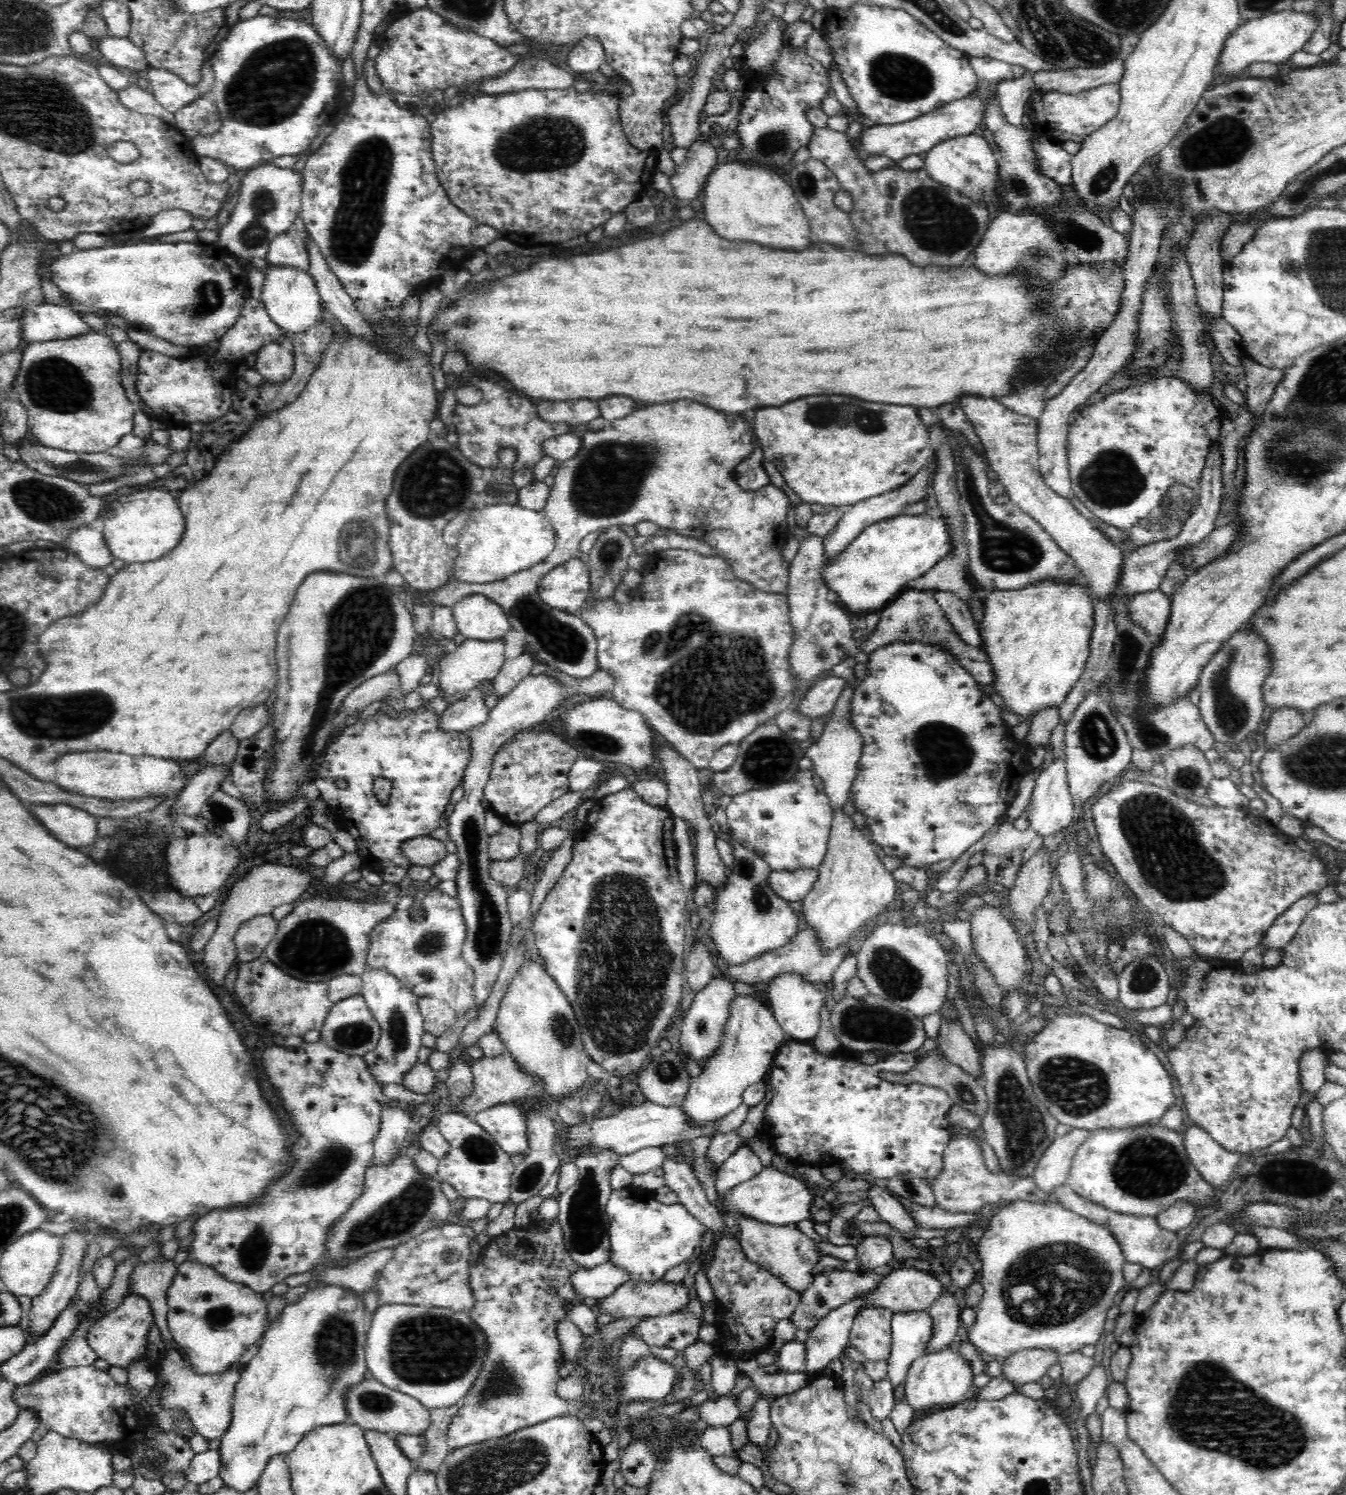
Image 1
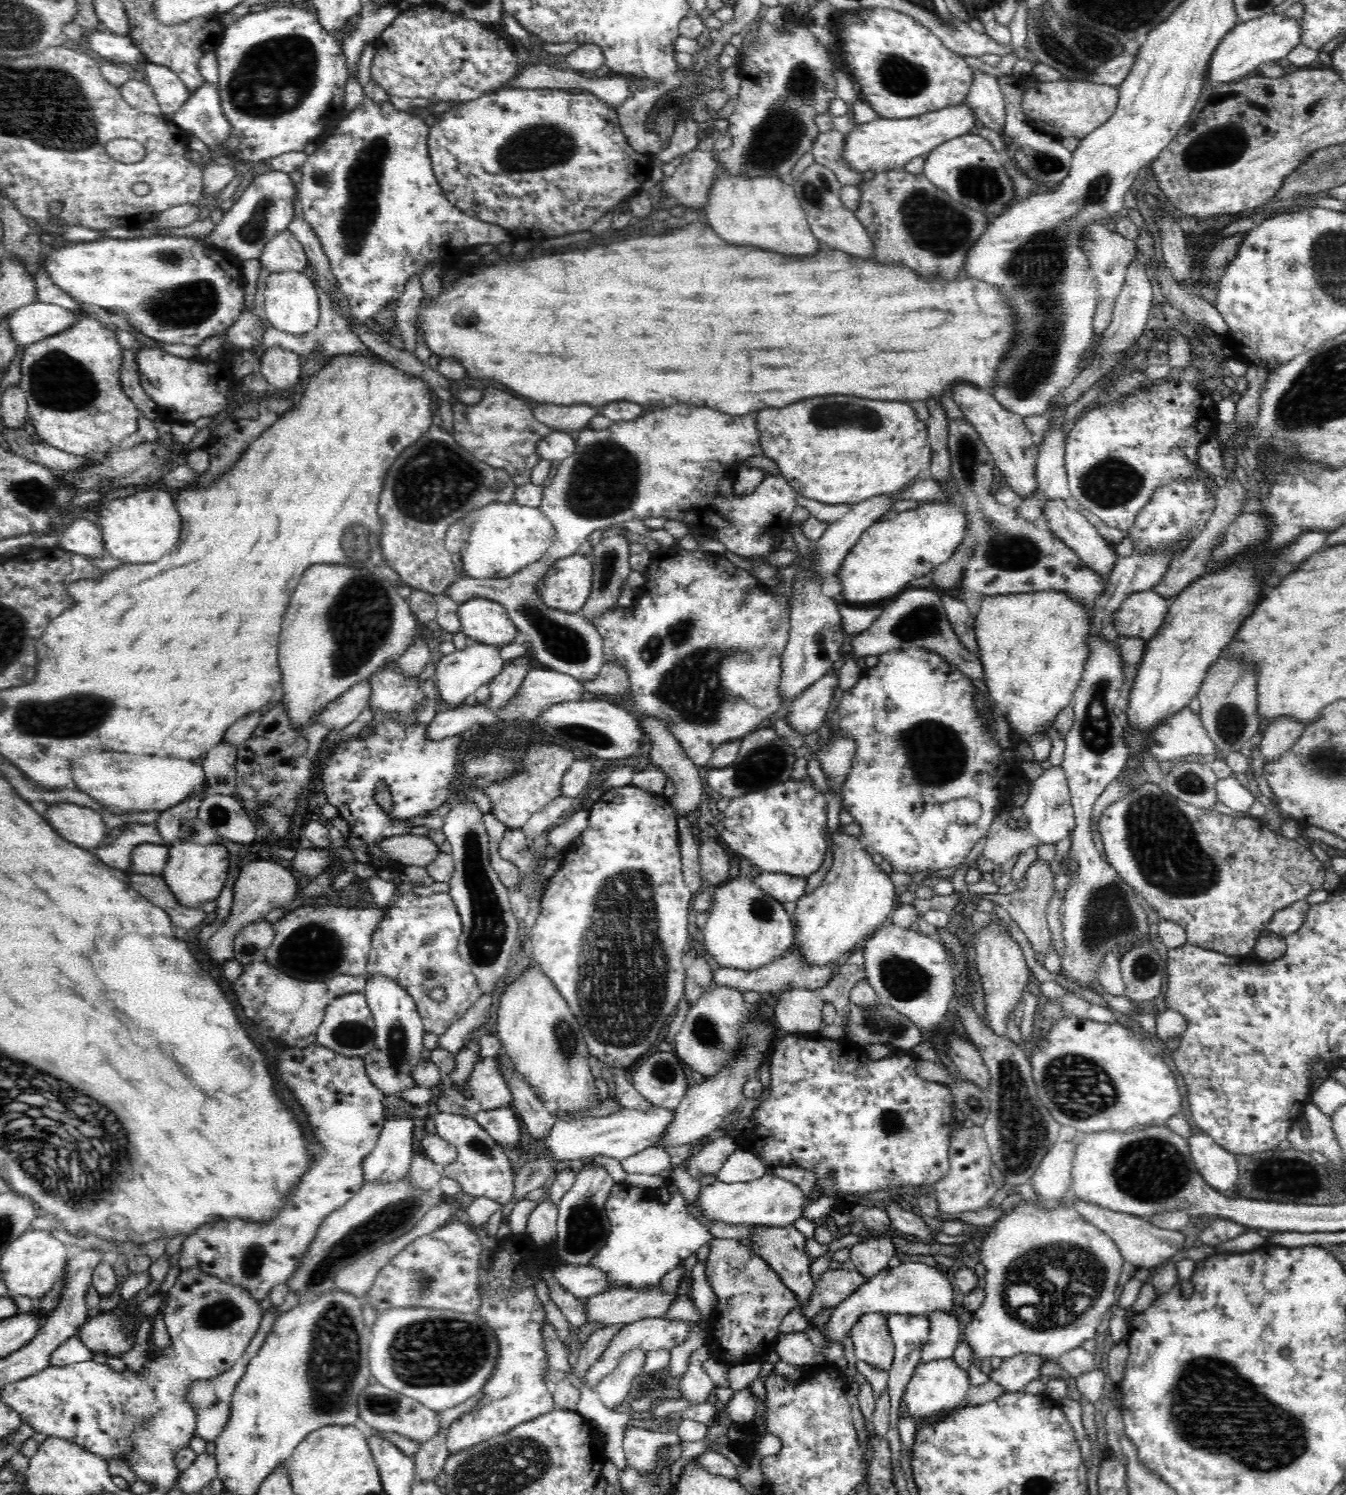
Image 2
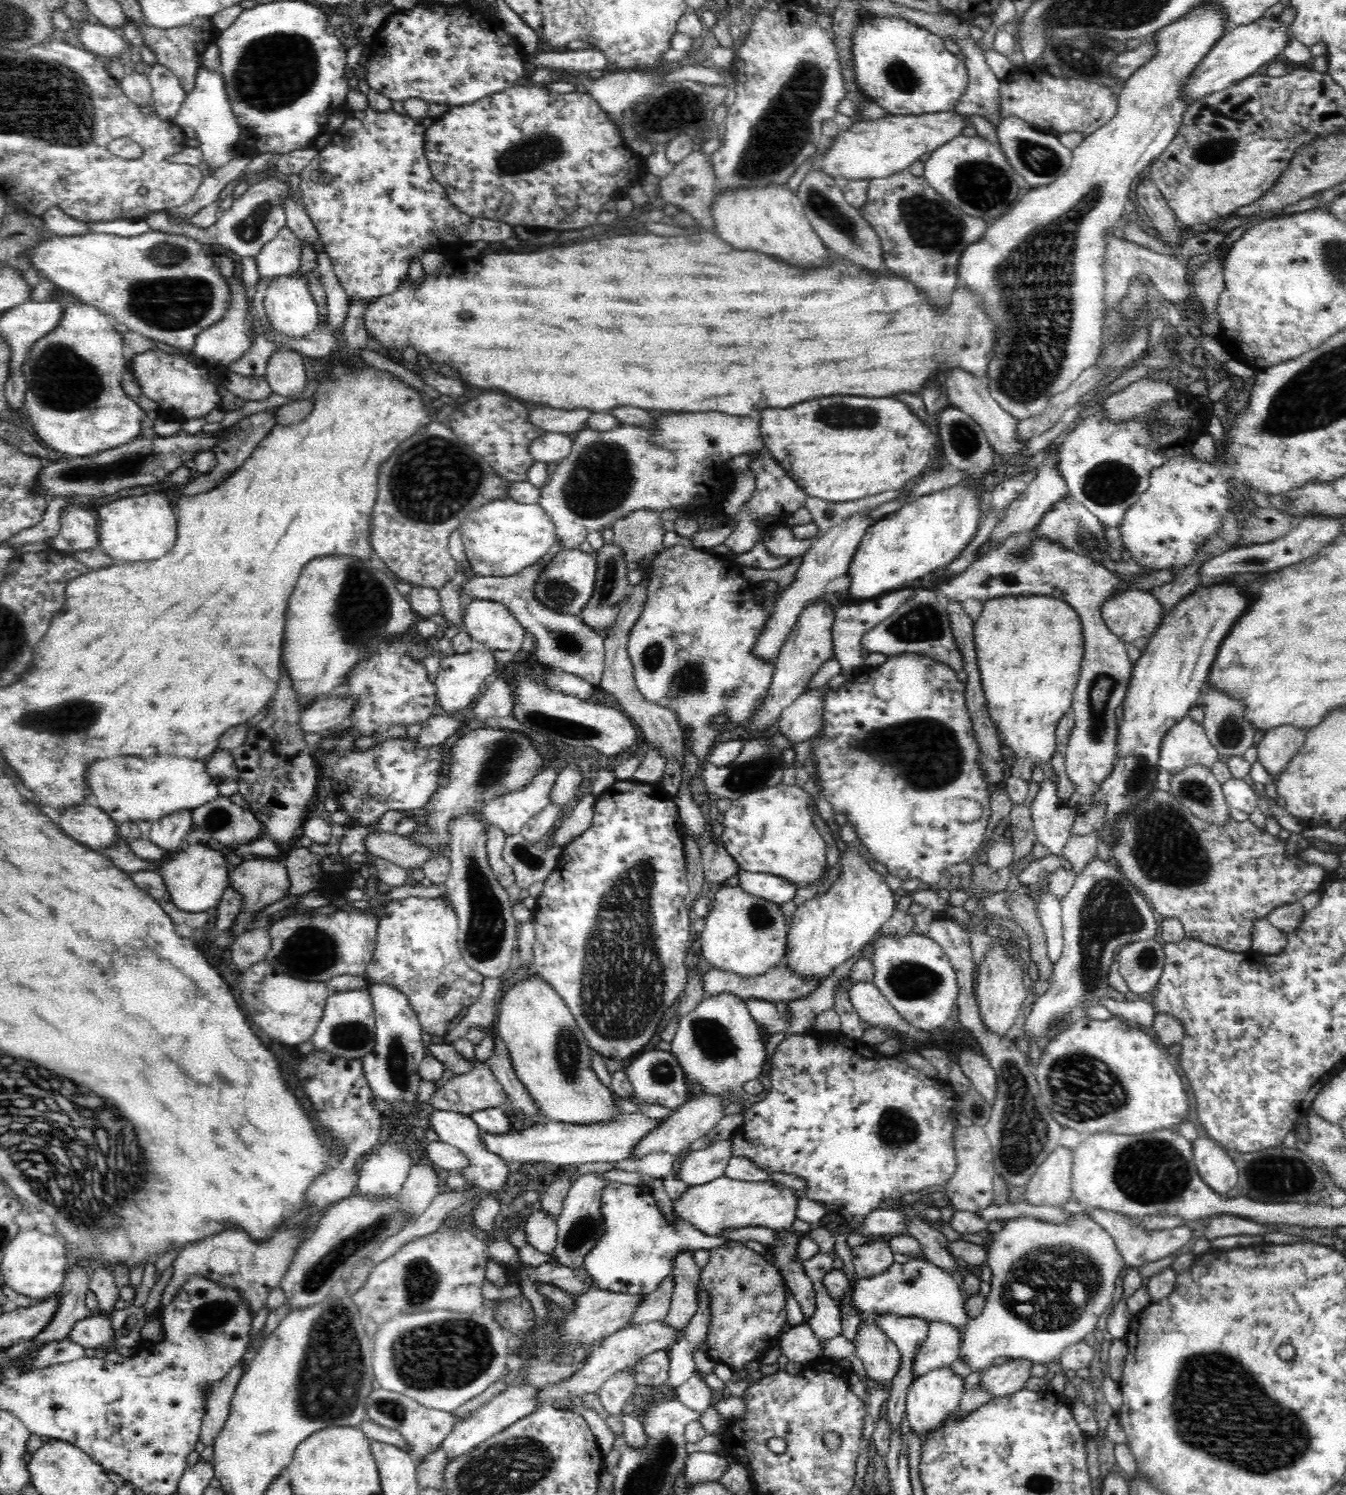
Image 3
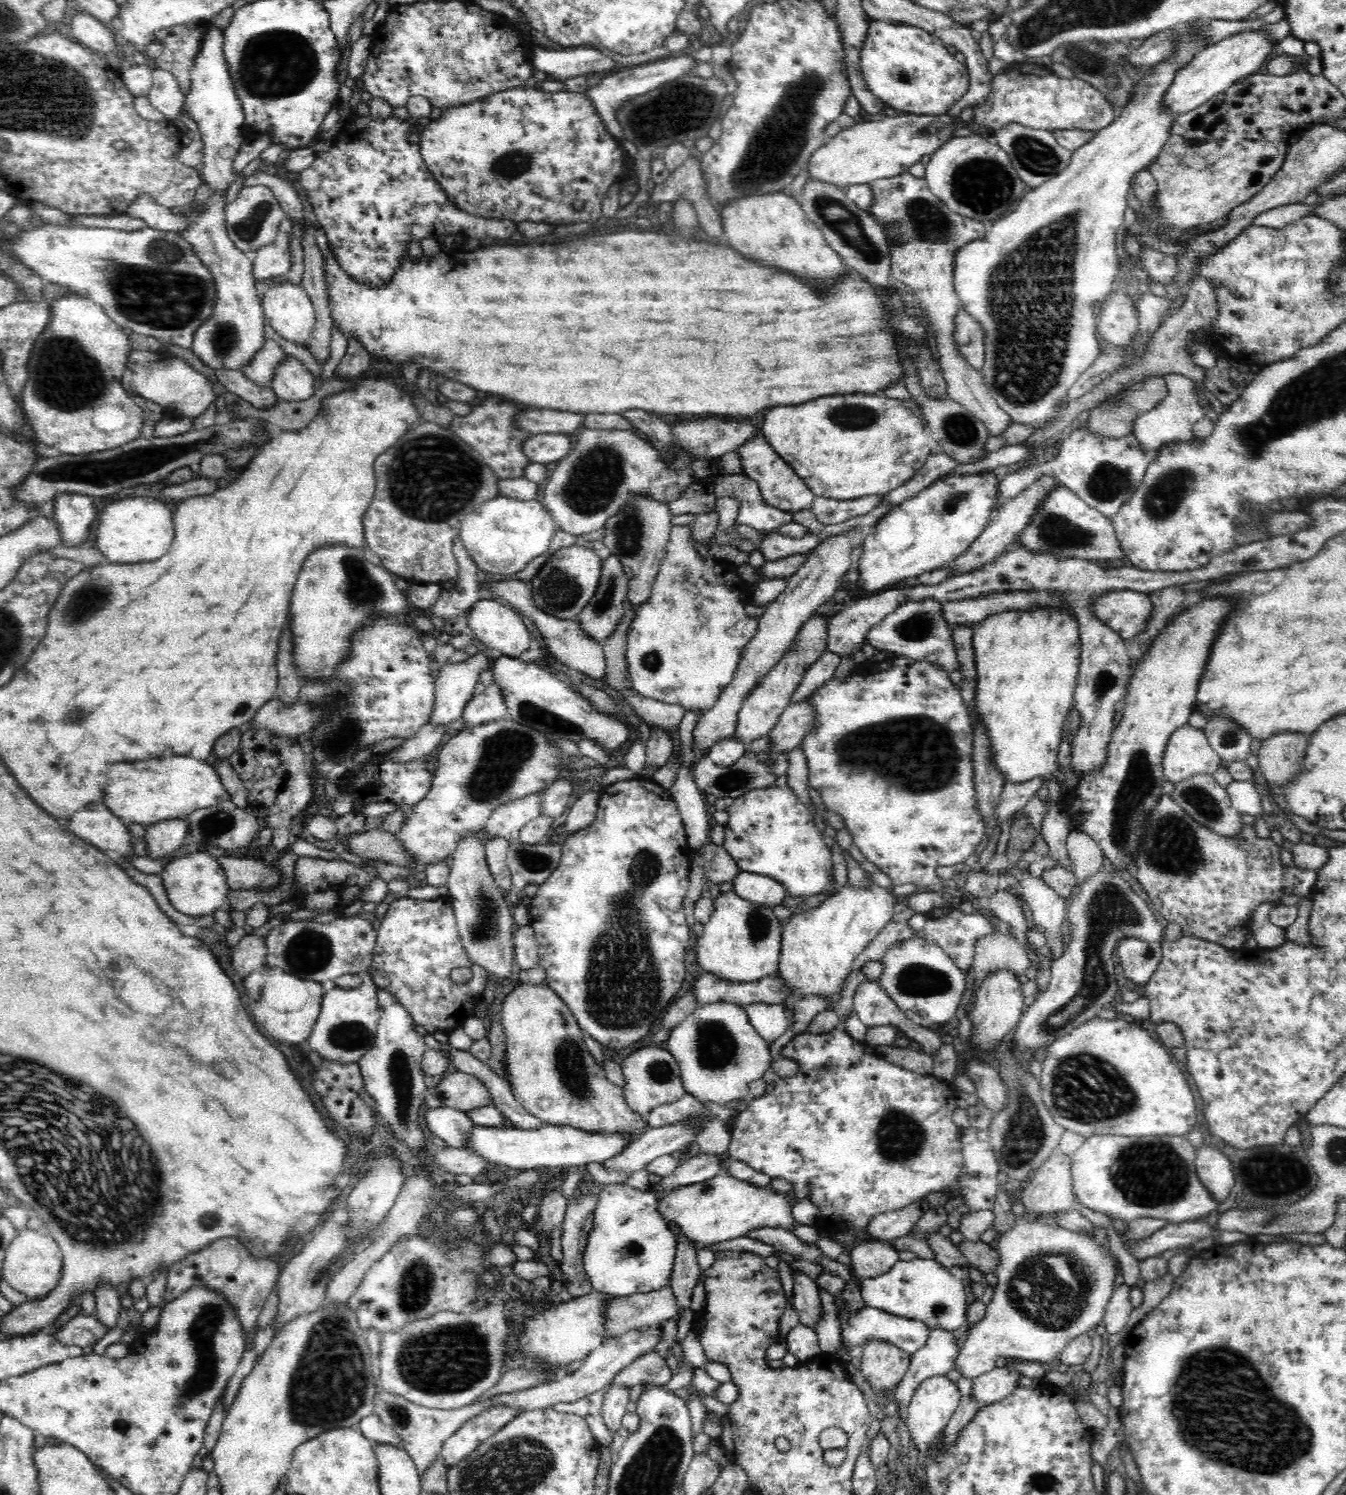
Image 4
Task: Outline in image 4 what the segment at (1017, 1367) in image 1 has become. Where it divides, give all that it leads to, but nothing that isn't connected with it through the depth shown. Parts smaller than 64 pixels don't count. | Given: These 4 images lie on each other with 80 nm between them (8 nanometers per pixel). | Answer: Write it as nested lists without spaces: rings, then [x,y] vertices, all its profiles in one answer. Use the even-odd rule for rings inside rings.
[[[993,1366],[990,1372],[977,1376],[972,1382],[972,1399],[981,1407],[998,1402],[1013,1394],[1020,1386],[1020,1373],[1008,1367]]]

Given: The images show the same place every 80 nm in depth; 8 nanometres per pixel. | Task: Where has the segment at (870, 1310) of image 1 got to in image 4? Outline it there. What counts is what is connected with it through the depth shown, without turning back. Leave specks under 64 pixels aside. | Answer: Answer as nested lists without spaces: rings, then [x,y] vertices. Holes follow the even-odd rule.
[[[872,1338],[862,1346],[861,1372],[870,1384],[872,1392],[876,1395],[875,1402],[890,1402],[888,1398],[892,1396],[903,1376],[910,1366],[911,1354],[906,1353],[897,1346],[885,1344],[877,1338]]]

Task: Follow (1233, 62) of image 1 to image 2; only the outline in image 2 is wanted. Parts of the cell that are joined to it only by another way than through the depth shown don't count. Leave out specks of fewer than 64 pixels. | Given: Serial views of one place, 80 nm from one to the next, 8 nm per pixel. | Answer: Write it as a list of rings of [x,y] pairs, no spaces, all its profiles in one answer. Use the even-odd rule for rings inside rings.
[[[1265,14],[1260,18],[1234,25],[1222,38],[1210,59],[1206,75],[1207,87],[1221,86],[1246,77],[1252,70],[1264,63],[1284,58],[1301,42],[1301,19],[1285,14]]]

